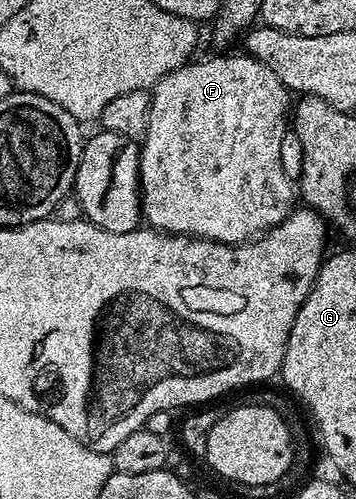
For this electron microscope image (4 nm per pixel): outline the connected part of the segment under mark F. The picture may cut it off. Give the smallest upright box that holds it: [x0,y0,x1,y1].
[140,53,294,245]

